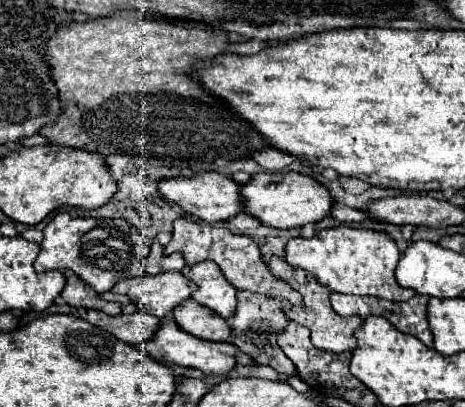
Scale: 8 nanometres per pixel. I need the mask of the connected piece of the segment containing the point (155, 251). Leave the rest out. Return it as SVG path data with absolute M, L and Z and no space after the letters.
M157 239L153 241L149 257L147 257L147 267L145 267L145 271L149 275L157 275L157 273L163 273L163 271L181 271L183 267L185 267L185 261L183 261L181 253L165 255L161 243Z

